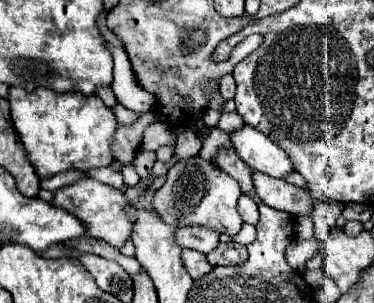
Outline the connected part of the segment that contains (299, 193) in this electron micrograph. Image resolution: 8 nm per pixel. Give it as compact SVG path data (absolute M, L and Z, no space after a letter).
M254 172L254 186L260 200L276 210L288 212L292 216L312 216L314 202L306 188L288 184L286 180L276 180L262 172Z

